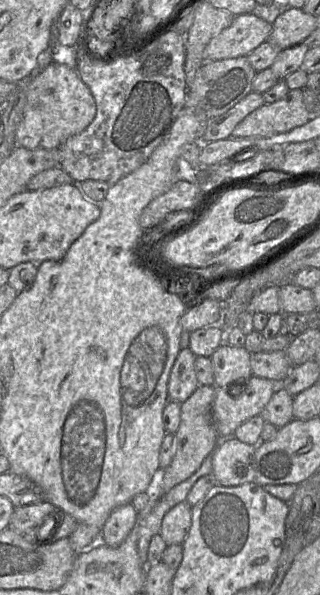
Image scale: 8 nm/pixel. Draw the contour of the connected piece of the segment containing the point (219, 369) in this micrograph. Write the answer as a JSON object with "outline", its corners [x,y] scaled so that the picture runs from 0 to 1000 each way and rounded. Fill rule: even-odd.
{"outline":[[[700,575],[656,602],[678,650],[706,654],[731,640],[791,632],[784,593],[766,583],[728,583]]]}

